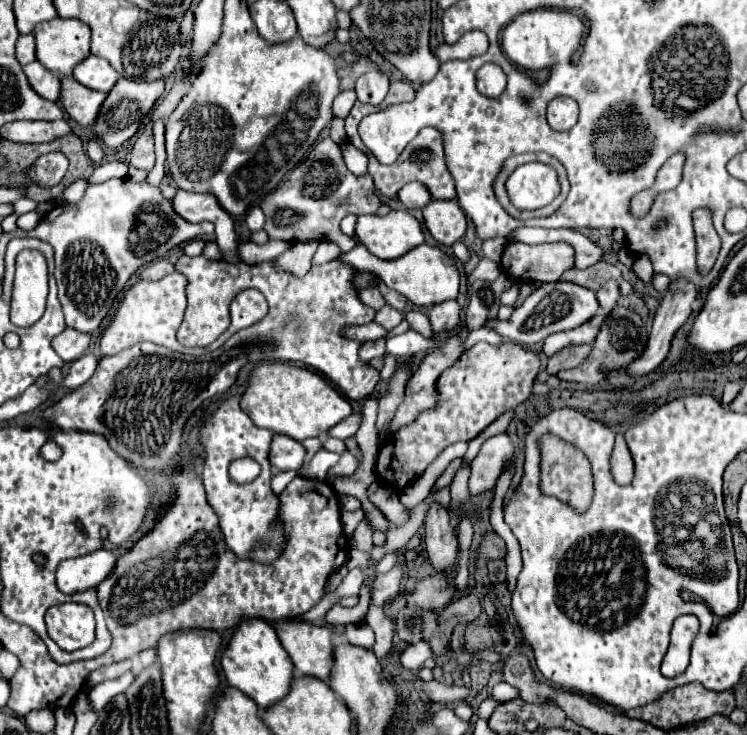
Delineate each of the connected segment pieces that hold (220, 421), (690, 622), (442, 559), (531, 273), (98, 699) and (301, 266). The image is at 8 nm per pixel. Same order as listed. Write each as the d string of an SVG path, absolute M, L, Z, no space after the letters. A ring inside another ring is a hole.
M239 395L223 401L215 415L201 429L201 441L205 447L203 485L207 491L207 501L219 515L219 527L225 535L227 547L239 559L257 563L273 563L275 559L279 559L287 545L287 533L279 517L279 495L275 495L271 489L271 463L267 461L271 437L273 431L255 427L253 421L241 411ZM239 457L251 457L261 465L261 473L255 481L237 485L227 479L229 463Z
M683 615L675 621L671 631L671 645L661 665L661 673L665 677L677 677L687 669L691 657L691 645L697 633L699 633L699 621L695 615Z
M431 503L425 513L425 547L431 565L443 571L453 565L457 555L457 539L449 523L449 511L441 503Z
M519 241L507 243L501 267L517 281L557 281L563 271L573 267L573 247L567 243L527 245Z
M129 671L129 673L113 679L113 681L103 681L103 683L99 683L99 685L95 685L95 687L87 693L89 703L91 703L91 709L93 709L95 713L99 713L99 711L103 709L103 705L109 703L109 699L113 699L115 695L123 693L133 679L135 679L135 673Z
M313 241L297 243L297 245L293 245L291 251L285 251L283 255L275 257L273 263L279 269L289 271L295 277L303 277L309 271L309 267L311 267L311 257L313 257L317 245L319 245L319 241L315 241L315 243Z

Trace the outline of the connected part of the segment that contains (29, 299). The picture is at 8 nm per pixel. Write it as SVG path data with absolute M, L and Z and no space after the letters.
M25 249L17 255L11 299L13 325L29 327L45 311L47 263L39 251Z

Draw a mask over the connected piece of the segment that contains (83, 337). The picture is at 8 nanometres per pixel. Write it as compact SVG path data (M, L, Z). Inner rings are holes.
M67 327L63 333L59 333L53 339L53 349L65 363L71 363L87 353L89 343L91 343L91 337L87 333L79 333Z

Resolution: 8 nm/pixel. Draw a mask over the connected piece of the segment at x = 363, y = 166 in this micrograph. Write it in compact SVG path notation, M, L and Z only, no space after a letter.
M343 143L341 151L343 151L345 165L349 167L351 173L355 173L355 175L365 175L367 173L367 155L363 151L353 147L351 143Z

